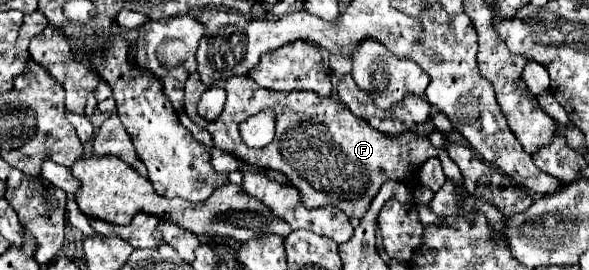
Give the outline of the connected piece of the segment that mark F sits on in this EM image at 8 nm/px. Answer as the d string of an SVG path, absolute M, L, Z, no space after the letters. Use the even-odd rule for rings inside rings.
M193 73L187 79L187 83L185 83L185 113L189 115L189 119L193 123L197 123L201 129L207 129L211 133L211 137L213 137L215 147L219 147L221 151L227 151L227 153L235 155L239 161L243 161L243 163L247 163L251 167L257 167L259 171L265 171L269 167L273 171L279 171L279 173L287 175L287 179L299 189L301 201L303 201L303 205L307 209L333 205L333 207L339 207L347 217L359 217L361 219L385 181L389 181L389 179L399 181L399 183L403 181L413 191L415 189L413 187L413 177L417 175L419 167L427 159L437 157L437 151L429 143L427 135L421 135L417 131L409 131L409 133L391 137L387 133L375 131L367 121L355 117L351 111L347 111L347 107L343 107L343 103L339 103L333 97L321 97L315 91L301 91L301 89L295 89L295 91L263 89L263 87L255 85L253 79L249 79L247 75L245 77L243 75L229 77L229 79L223 79L223 81L217 81L217 83L219 83L219 87L223 87L227 91L227 101L225 101L223 113L217 119L209 121L209 119L205 119L205 117L201 117L197 113L197 103L201 99L201 93L205 91L205 87L201 85L199 75ZM263 109L273 109L273 113L275 113L275 127L277 127L275 139L273 139L273 143L269 143L263 149L249 149L241 141L237 125L239 125L239 121L245 121L247 117L251 117L251 115L255 115L255 113L259 113Z

